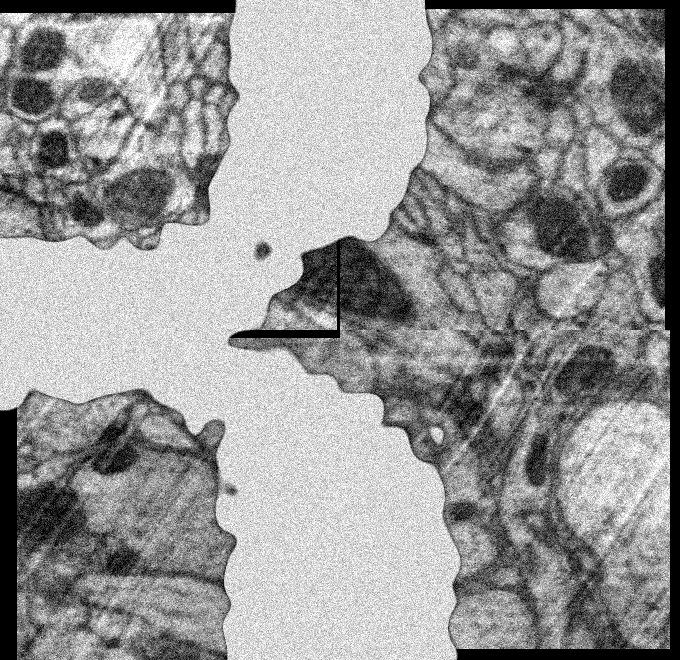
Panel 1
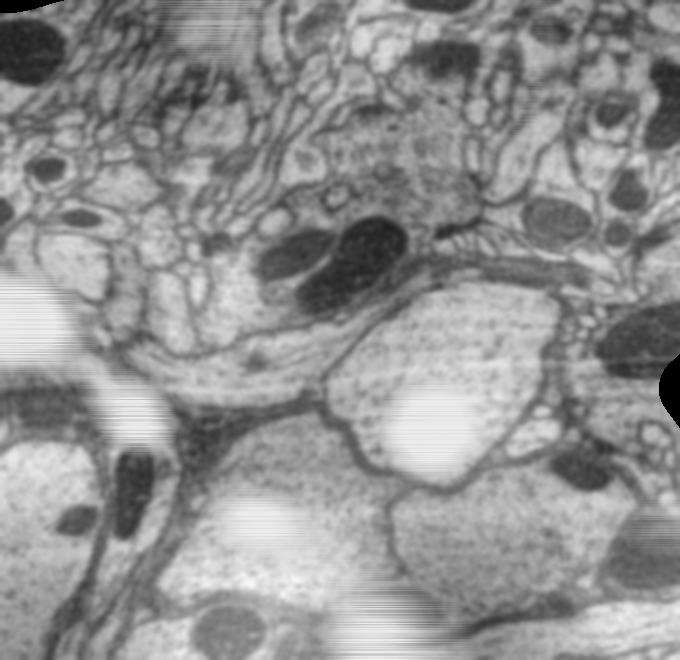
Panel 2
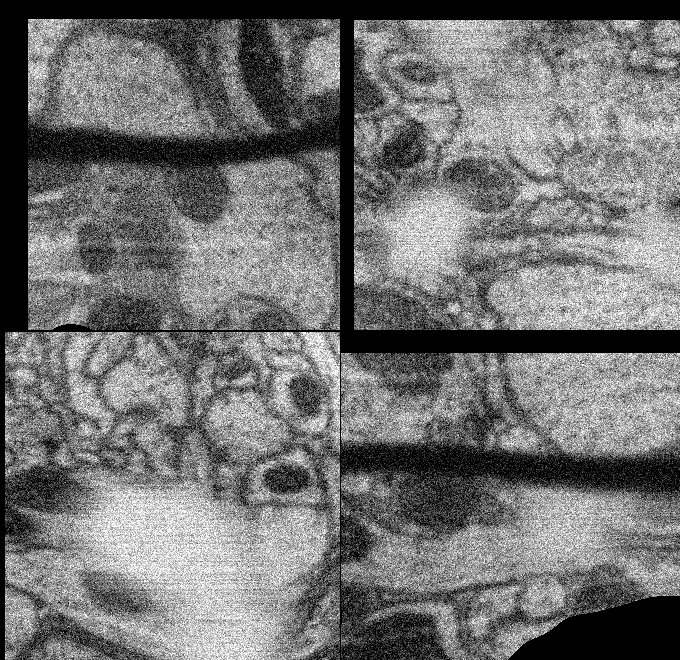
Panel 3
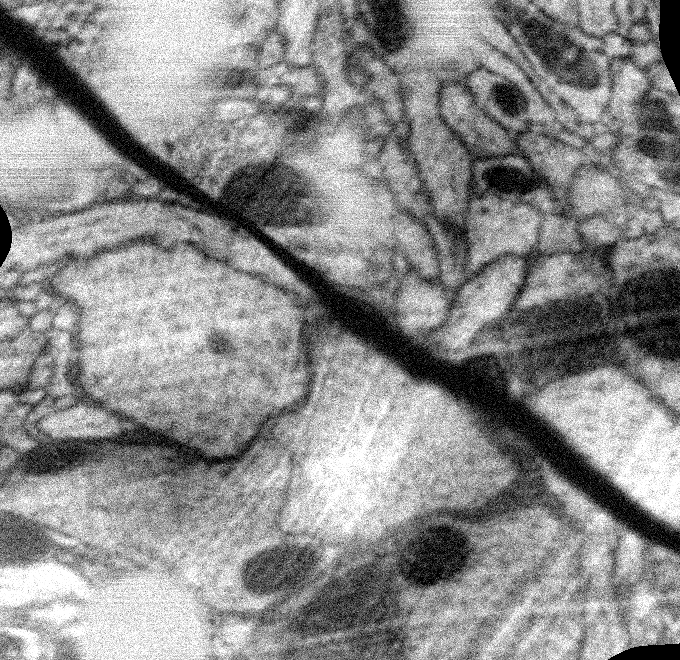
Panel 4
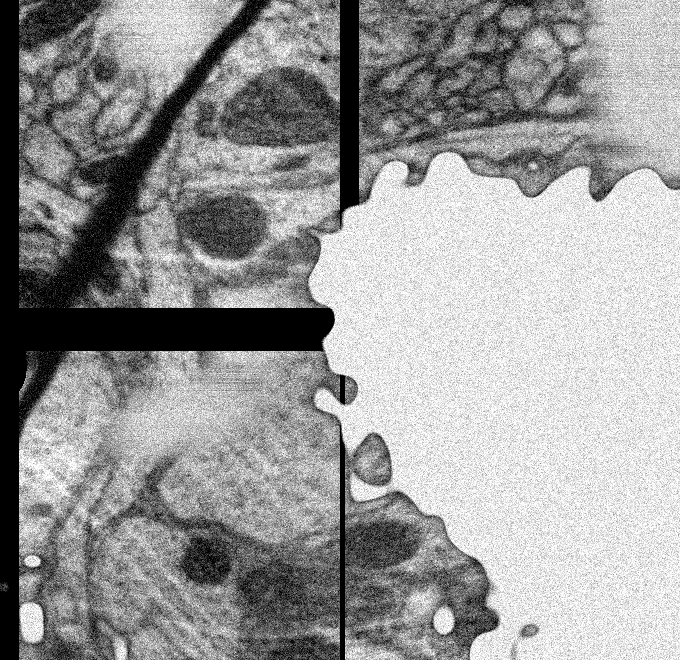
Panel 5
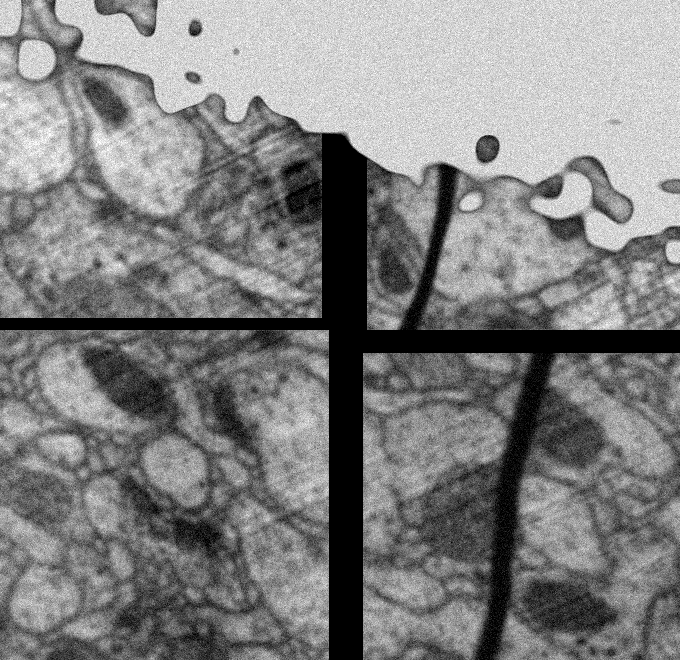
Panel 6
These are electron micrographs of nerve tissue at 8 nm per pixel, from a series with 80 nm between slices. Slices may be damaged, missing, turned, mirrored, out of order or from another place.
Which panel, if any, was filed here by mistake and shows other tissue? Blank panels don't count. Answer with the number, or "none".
6

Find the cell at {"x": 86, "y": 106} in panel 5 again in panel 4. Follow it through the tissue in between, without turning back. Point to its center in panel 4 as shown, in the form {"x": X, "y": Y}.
{"x": 554, "y": 159}

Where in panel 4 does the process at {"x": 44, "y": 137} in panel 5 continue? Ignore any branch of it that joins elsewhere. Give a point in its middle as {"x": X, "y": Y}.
{"x": 595, "y": 190}

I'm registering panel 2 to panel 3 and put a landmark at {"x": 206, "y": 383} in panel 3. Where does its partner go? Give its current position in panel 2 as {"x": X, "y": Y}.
{"x": 145, "y": 154}

